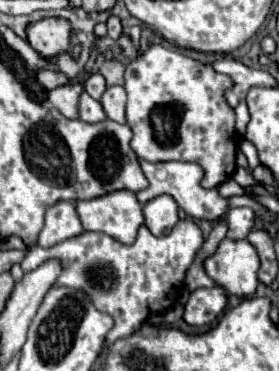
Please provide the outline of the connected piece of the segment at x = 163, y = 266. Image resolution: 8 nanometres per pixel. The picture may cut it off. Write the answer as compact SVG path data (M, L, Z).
M192 219L178 221L170 231L170 237L156 237L142 225L134 245L122 245L104 233L82 233L48 249L40 245L32 247L22 261L22 269L28 273L50 259L58 259L62 265L58 287L86 293L98 311L114 319L114 327L104 337L104 345L110 347L116 339L132 335L148 315L162 313L176 303L184 285L184 273L202 243L202 231Z

